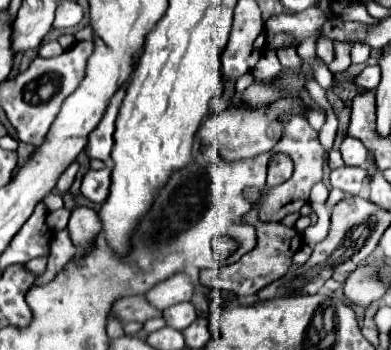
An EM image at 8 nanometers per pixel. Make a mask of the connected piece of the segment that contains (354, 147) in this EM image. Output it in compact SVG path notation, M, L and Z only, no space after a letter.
M350 136L344 138L340 152L342 152L342 158L348 166L362 166L368 158L368 150L364 148L364 144L356 138L350 138Z

